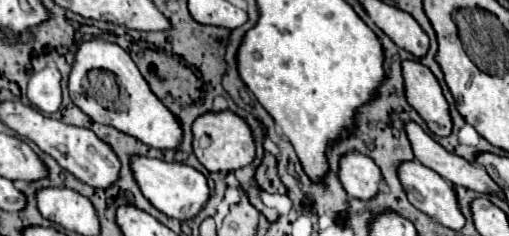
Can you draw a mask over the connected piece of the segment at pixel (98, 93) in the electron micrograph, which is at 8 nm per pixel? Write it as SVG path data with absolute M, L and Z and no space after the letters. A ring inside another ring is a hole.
M90 39L82 41L74 53L70 77L68 77L68 93L74 105L78 105L92 121L112 125L122 133L128 133L142 143L156 147L156 149L174 149L180 143L182 131L178 127L178 121L166 107L158 101L158 97L150 91L148 83L142 79L138 67L134 65L132 57L116 43L104 41L104 39ZM102 69L110 73L110 83L98 83L96 87L90 85L88 71Z

